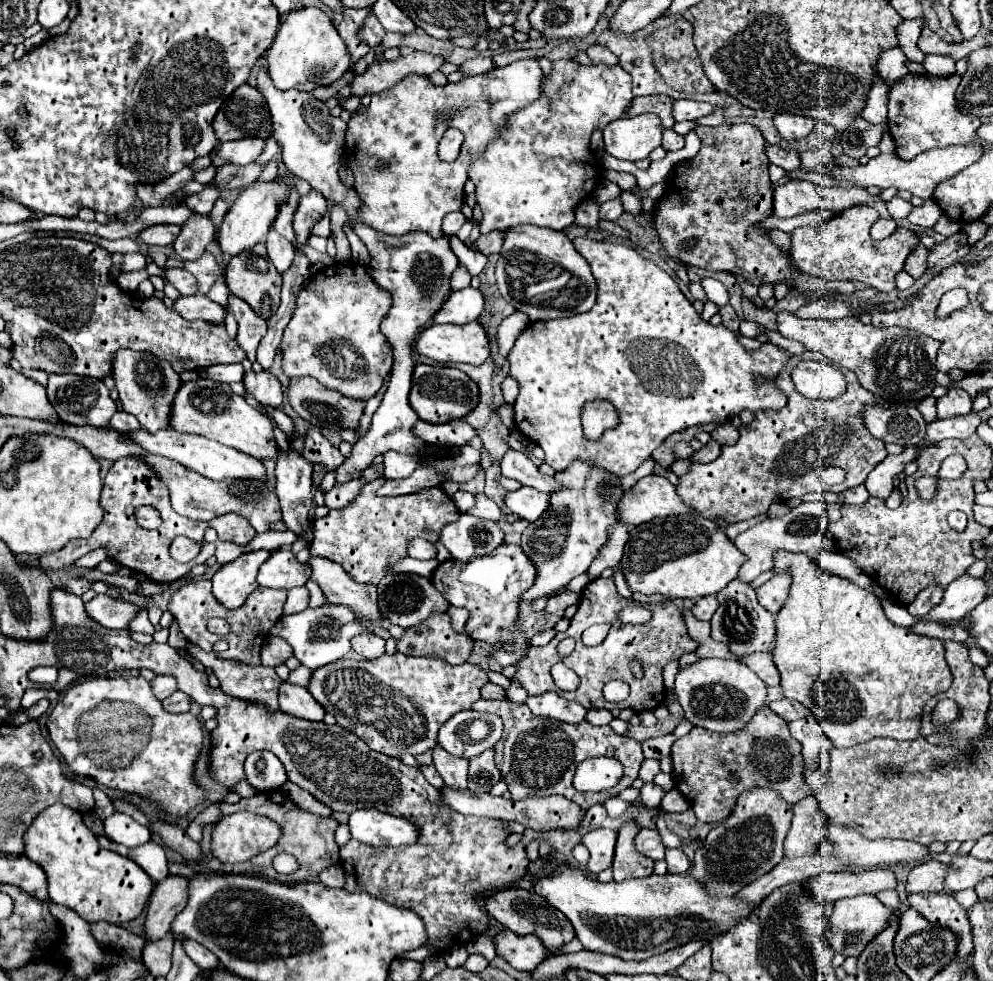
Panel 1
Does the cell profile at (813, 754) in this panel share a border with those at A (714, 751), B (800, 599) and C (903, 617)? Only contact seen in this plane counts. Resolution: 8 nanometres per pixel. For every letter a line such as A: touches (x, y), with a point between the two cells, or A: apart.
A: touches (798, 742)
B: touches (822, 728)
C: apart

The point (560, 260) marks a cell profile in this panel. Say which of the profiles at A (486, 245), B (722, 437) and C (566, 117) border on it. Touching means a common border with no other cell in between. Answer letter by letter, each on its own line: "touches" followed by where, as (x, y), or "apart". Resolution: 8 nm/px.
A: touches (503, 240)
B: apart
C: touches (536, 225)

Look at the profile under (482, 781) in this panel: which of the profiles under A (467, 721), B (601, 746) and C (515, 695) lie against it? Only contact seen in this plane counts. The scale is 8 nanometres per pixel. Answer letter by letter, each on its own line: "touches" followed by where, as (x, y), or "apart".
A: touches (481, 752)
B: touches (496, 765)
C: apart

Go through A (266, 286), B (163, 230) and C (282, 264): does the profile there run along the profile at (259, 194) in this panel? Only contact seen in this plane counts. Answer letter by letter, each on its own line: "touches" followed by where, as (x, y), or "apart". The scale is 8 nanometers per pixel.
A: touches (247, 249)
B: apart
C: touches (267, 233)

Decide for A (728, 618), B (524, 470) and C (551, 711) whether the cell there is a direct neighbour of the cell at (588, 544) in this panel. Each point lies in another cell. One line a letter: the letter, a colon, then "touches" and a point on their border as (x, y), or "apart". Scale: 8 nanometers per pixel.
A: apart
B: touches (556, 484)
C: apart

